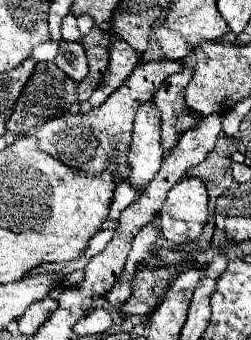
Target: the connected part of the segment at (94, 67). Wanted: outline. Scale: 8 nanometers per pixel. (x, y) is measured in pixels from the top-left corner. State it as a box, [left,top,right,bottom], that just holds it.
[77,27,109,103]

